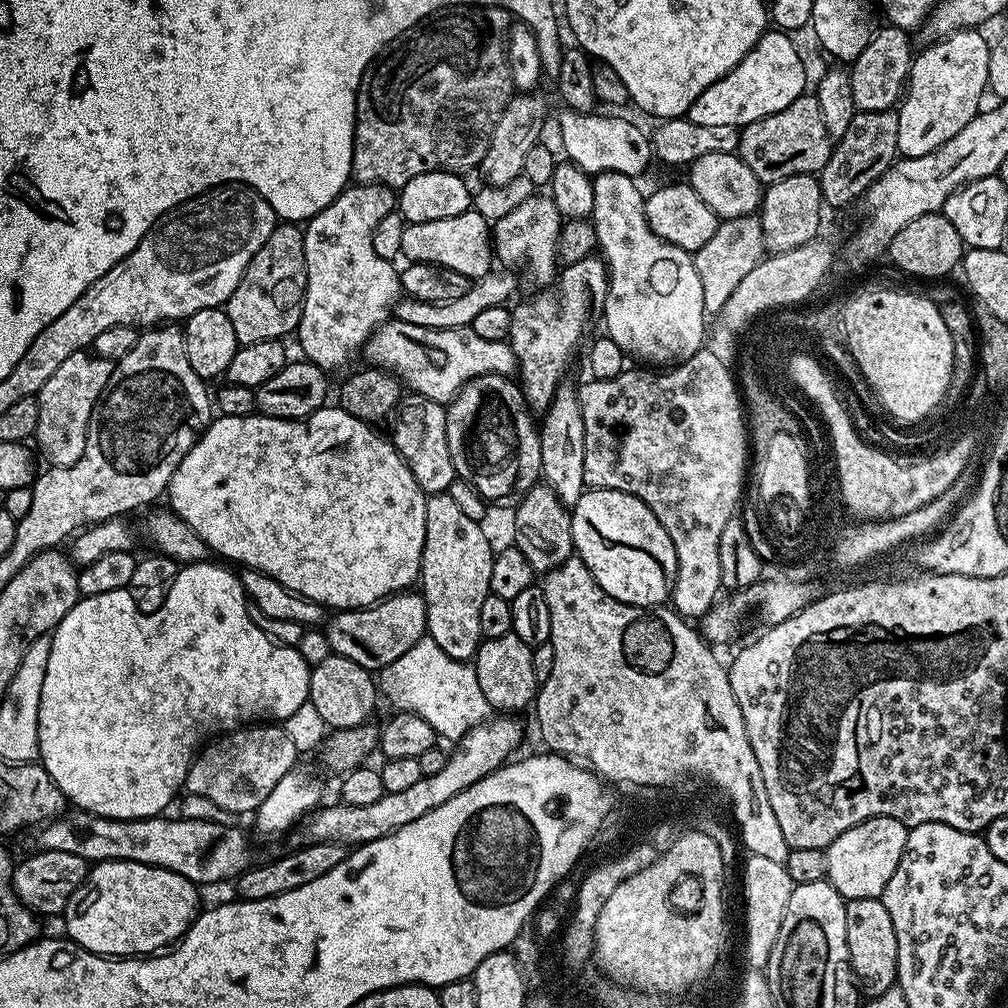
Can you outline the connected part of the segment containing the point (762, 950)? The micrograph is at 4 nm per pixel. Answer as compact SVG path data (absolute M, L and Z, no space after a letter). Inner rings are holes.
M754 855L747 859L744 864L744 956L749 969L764 970L768 967L778 930L782 930L782 918L786 918L786 906L794 885L784 864Z

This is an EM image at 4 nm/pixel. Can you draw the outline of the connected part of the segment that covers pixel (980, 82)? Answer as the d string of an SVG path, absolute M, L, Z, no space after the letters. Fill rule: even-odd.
M963 28L929 43L925 52L915 53L906 91L898 104L898 153L901 157L938 150L981 111L980 99L988 92L990 70L990 40L982 33L974 28Z

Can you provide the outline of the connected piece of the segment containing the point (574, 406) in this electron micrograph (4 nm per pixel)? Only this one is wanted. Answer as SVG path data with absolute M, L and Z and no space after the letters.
M561 386L552 400L552 405L543 413L538 424L540 449L542 450L543 483L548 484L558 494L562 503L569 506L578 502L586 490L584 467L586 466L586 430L582 422L580 398L575 387Z

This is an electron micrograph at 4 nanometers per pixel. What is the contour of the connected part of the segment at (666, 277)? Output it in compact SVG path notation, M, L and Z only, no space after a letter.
M598 172L595 173L592 185L594 186L594 210L591 214L592 224L596 227L596 243L598 245L599 255L602 257L608 269L608 286L603 293L604 296L604 324L606 327L606 335L614 342L618 342L618 346L622 346L622 350L629 357L637 356L637 361L643 362L648 366L675 366L681 364L684 360L690 359L695 352L701 351L704 340L704 319L706 313L704 303L702 302L702 282L698 282L698 270L696 269L696 261L686 250L682 250L678 246L674 246L670 242L666 242L662 238L658 238L658 234L654 234L650 230L650 226L646 222L646 214L644 213L645 193L640 193L640 188L635 179L621 172Z

